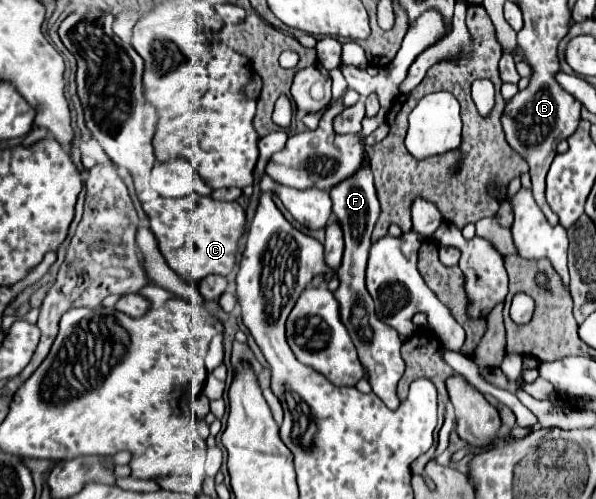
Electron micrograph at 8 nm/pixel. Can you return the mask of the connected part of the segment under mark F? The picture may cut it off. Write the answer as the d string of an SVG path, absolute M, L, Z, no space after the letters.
M364 166L352 178L334 186L330 190L330 198L334 202L334 214L342 224L344 242L346 242L344 258L342 258L340 268L338 268L340 286L334 292L336 300L340 302L340 316L342 316L344 326L350 332L350 338L352 338L356 350L358 350L360 362L364 364L364 368L370 374L370 386L372 386L374 394L390 410L394 410L394 408L400 406L400 400L396 396L396 384L404 374L404 360L400 356L402 340L392 326L378 320L376 310L374 310L374 300L366 290L366 260L368 260L368 250L370 250L370 244L372 244L370 238L372 238L374 224L380 216L380 204L378 204L378 198L376 198L376 188L374 188L370 166Z

